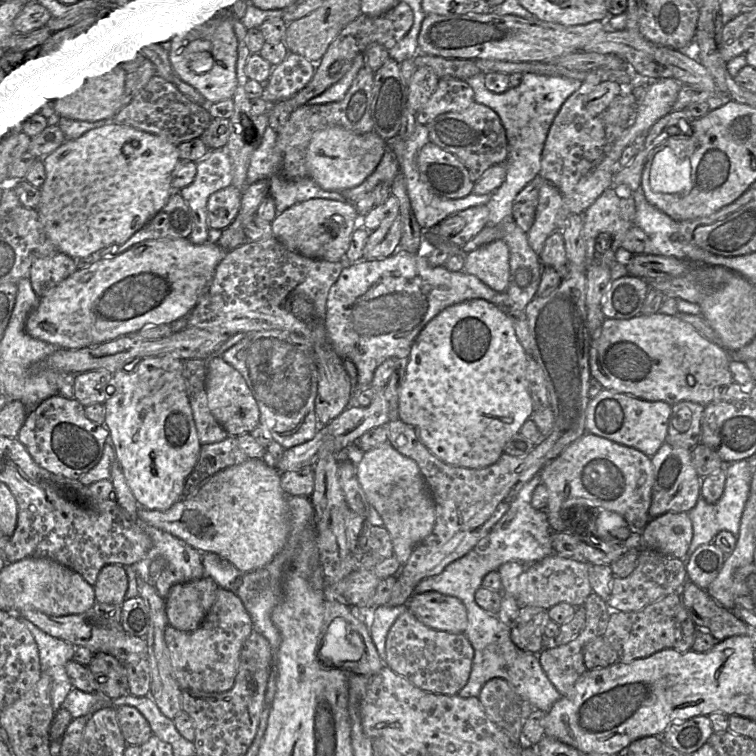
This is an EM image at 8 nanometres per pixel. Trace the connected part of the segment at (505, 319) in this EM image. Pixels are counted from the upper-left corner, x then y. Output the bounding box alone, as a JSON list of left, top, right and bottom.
[398,299,534,469]

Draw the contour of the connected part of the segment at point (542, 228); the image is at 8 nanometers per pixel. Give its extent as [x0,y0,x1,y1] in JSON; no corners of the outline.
[527,180,562,255]

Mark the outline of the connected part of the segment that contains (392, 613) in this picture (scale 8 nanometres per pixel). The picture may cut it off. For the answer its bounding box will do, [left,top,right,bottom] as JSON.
[369,605,407,666]

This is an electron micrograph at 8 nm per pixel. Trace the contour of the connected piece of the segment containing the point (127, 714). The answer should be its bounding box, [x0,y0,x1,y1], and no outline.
[115,706,152,746]

